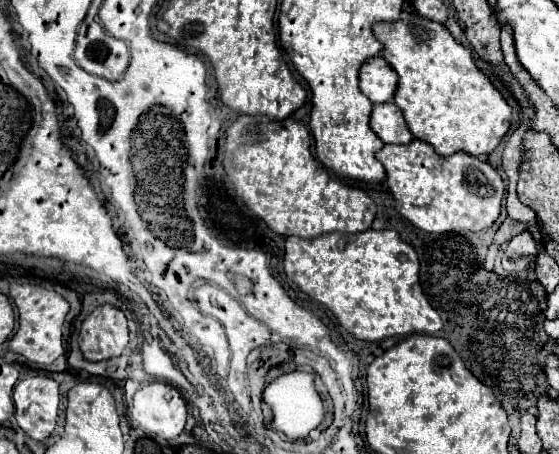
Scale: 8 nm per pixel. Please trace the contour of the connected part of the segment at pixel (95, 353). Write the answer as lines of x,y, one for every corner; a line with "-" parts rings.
111,304
97,306
83,320
79,334
79,348
85,360
97,362
121,356
123,350
127,348
127,342
129,342
127,318
119,308

